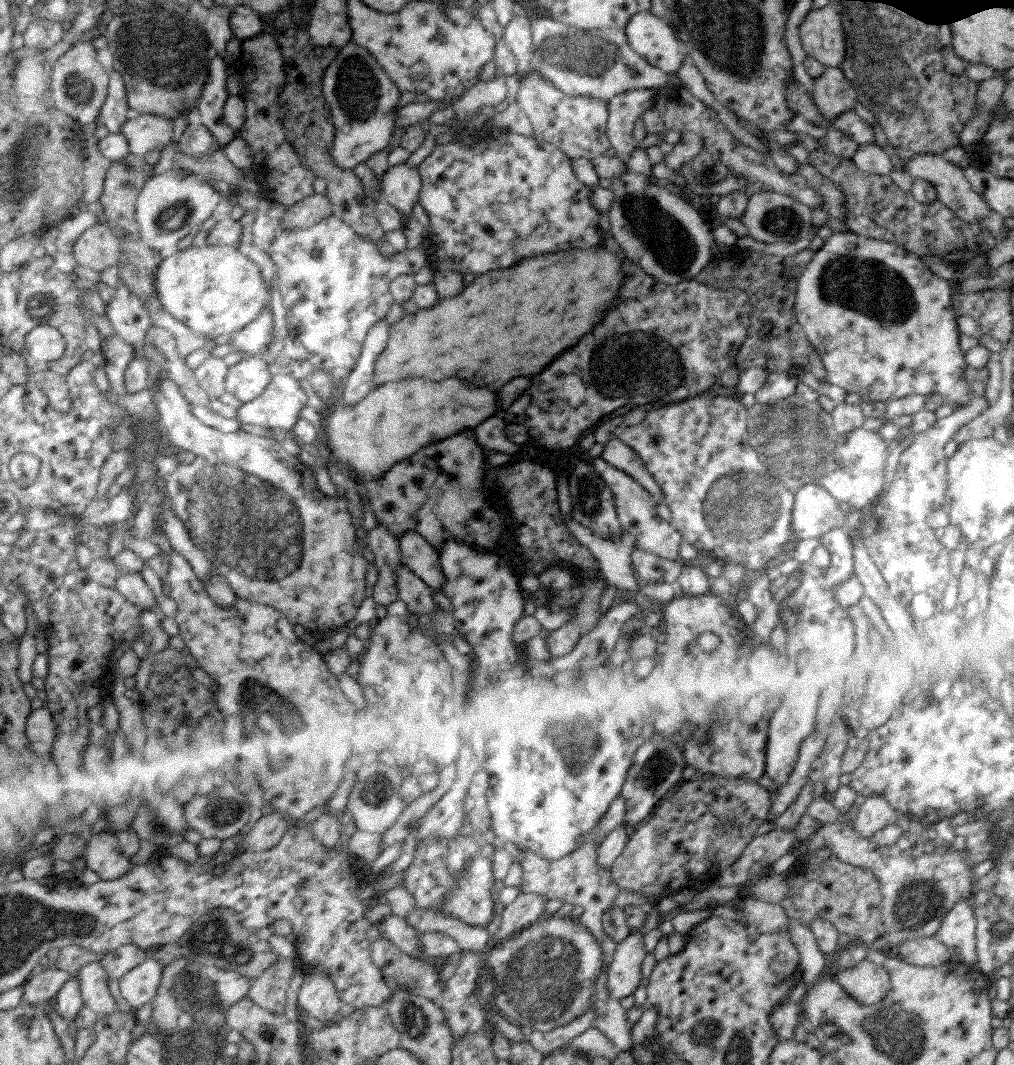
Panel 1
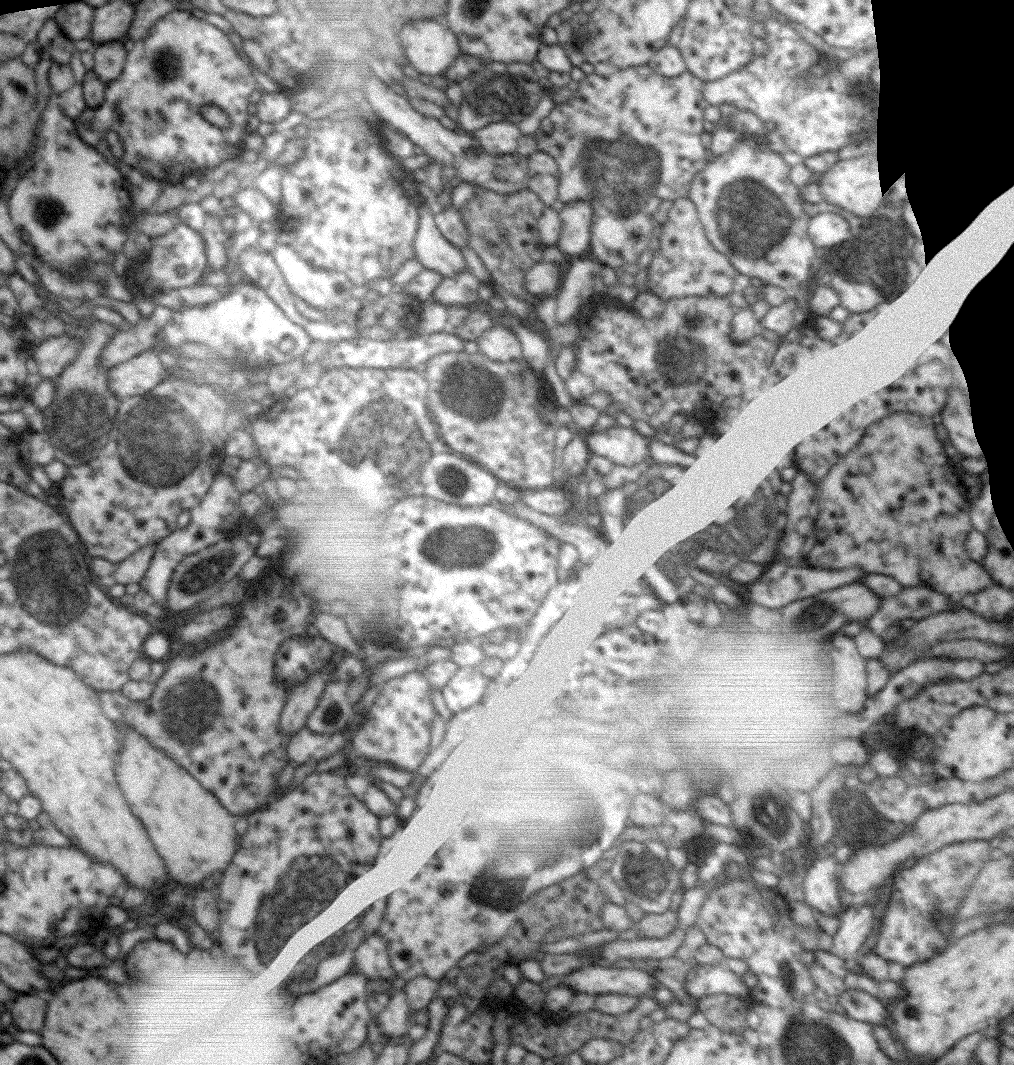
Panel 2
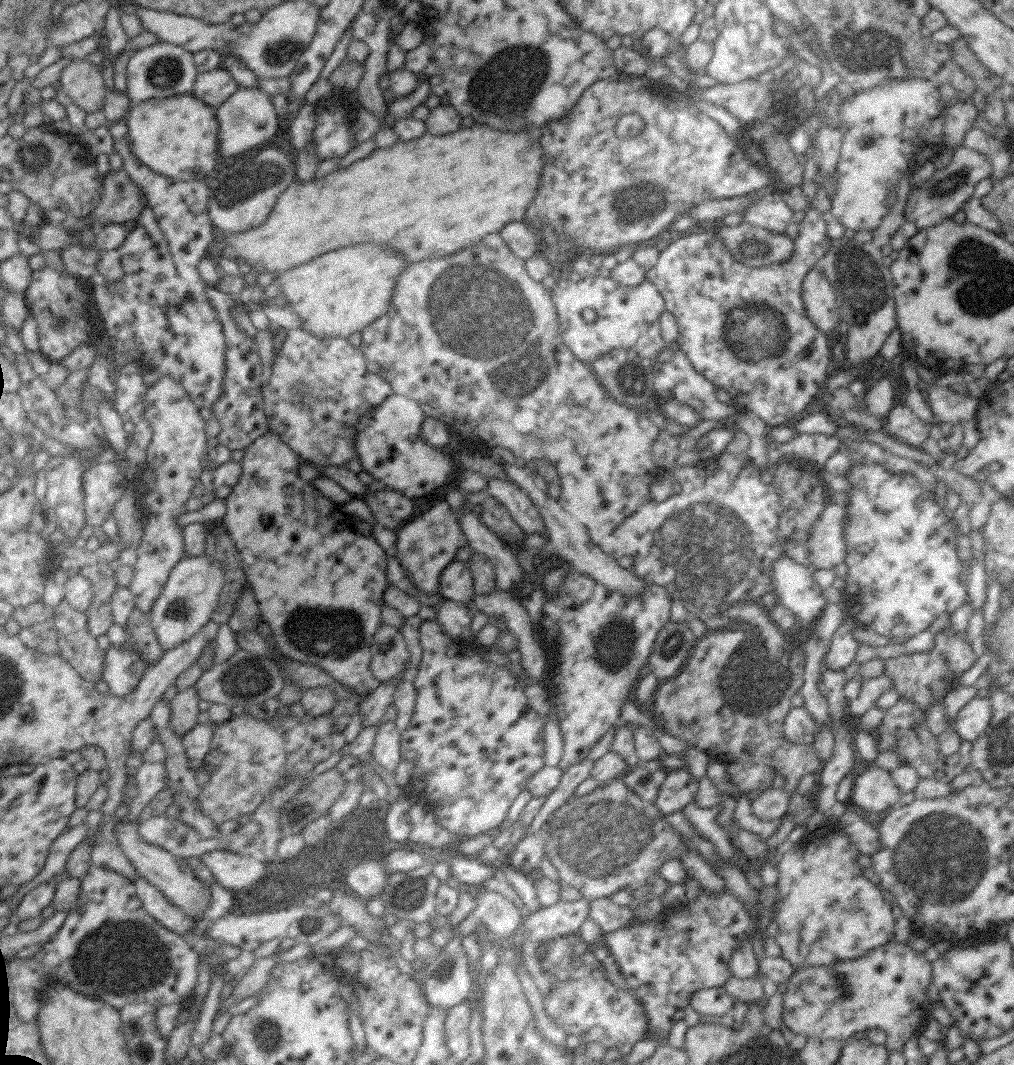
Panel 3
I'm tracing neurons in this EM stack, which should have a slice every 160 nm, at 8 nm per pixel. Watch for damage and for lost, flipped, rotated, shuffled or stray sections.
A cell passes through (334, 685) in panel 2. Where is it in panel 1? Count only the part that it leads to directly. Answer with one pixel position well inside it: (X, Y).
(419, 598)

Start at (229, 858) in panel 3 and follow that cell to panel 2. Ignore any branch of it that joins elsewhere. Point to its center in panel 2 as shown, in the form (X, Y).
(822, 890)

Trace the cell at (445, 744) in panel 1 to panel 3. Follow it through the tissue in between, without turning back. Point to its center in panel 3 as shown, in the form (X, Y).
(456, 585)

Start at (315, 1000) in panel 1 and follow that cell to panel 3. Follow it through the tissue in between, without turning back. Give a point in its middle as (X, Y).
(366, 880)

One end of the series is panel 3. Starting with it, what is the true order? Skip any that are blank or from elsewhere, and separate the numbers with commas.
3, 2, 1

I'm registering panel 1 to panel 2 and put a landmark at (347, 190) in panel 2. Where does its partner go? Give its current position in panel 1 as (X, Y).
(953, 755)

